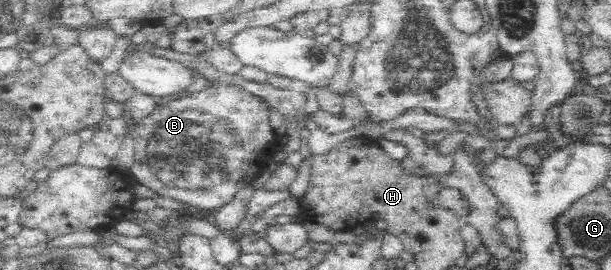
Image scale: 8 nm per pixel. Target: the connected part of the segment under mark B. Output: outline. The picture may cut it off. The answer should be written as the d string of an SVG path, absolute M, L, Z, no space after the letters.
M209 82L213 85L211 88L170 101L134 123L135 162L130 171L138 183L150 191L212 213L227 205L239 191L252 186L257 177L267 173L281 155L282 137L271 127L270 105L265 100L236 86Z

